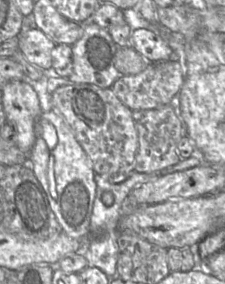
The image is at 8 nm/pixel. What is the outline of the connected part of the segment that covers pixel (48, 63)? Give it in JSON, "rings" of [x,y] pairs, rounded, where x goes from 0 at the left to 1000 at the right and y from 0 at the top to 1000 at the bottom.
{"rings":[[[116,92],[80,127],[84,176],[120,215],[178,243],[231,239],[244,151],[156,92]]]}

